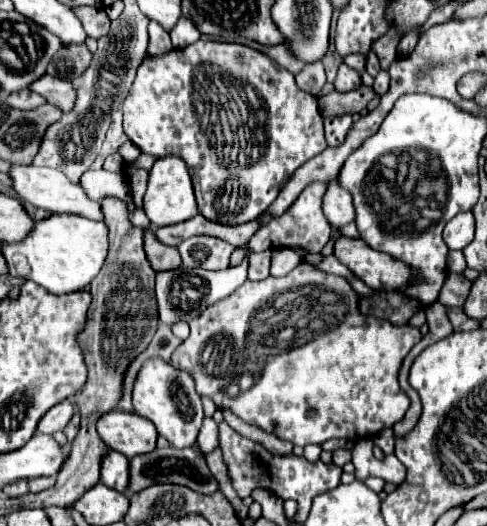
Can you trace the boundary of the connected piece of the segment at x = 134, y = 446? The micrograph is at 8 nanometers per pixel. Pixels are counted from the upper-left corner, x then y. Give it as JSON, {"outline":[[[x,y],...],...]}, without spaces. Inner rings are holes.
{"outline":[[[112,410],[104,414],[98,424],[100,438],[116,452],[122,452],[128,458],[146,454],[156,448],[156,428],[148,418],[142,418],[132,412]]]}

